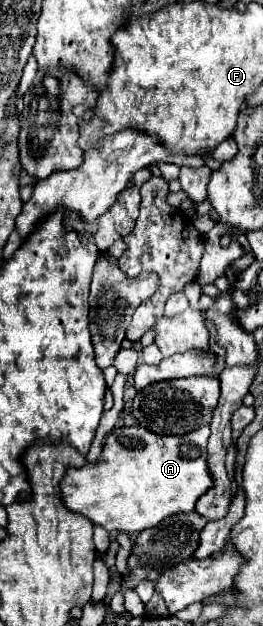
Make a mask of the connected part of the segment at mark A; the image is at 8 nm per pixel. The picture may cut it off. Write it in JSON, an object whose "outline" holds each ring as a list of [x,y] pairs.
{"outline":[[[141,425],[113,429],[95,463],[71,467],[59,483],[67,509],[85,515],[107,531],[137,535],[173,513],[193,511],[197,499],[211,487],[207,469],[209,425],[187,435],[155,435]]]}

